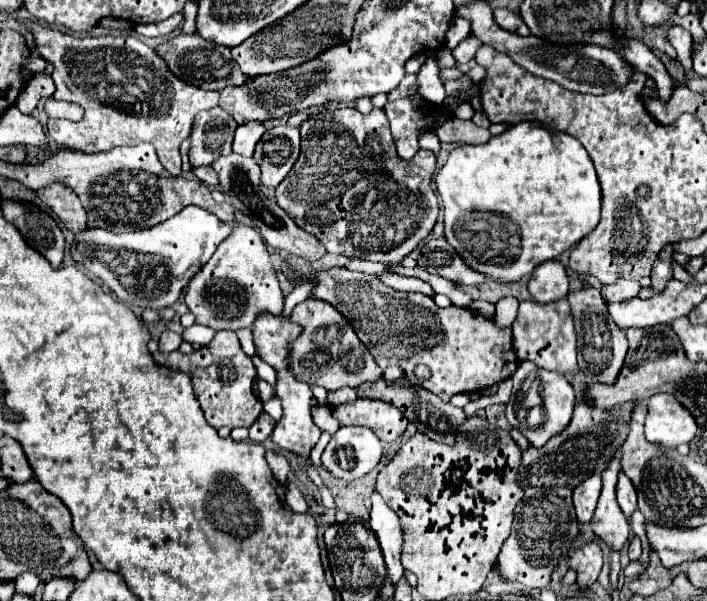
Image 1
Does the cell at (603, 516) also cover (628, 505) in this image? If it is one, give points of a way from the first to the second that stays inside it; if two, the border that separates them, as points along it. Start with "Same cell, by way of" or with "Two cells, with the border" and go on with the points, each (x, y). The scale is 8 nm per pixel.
Two cells, with the border (621, 470), (618, 473), (615, 494), (617, 497), (618, 505), (622, 510), (622, 513), (627, 518), (630, 519)

